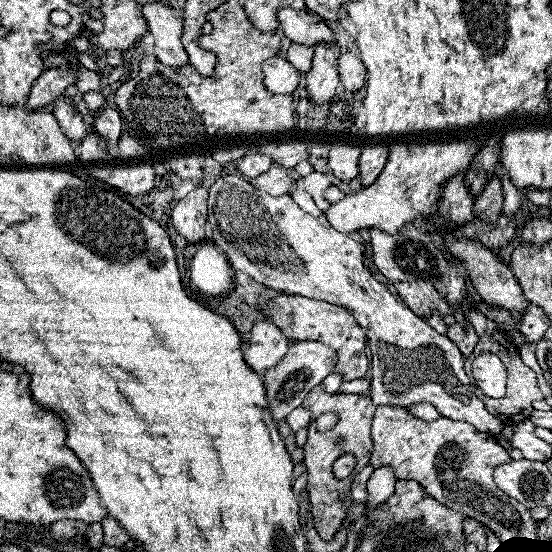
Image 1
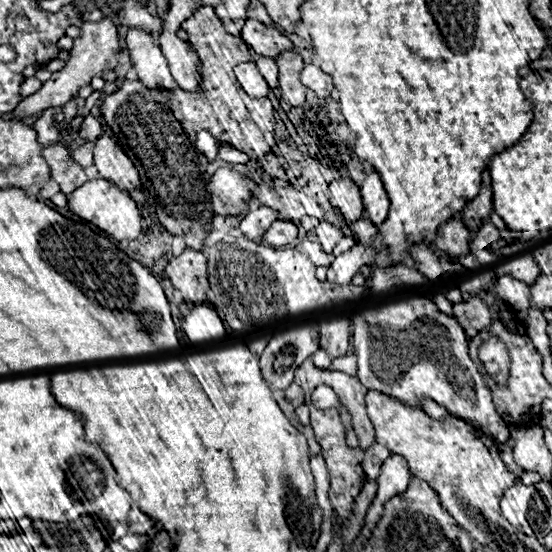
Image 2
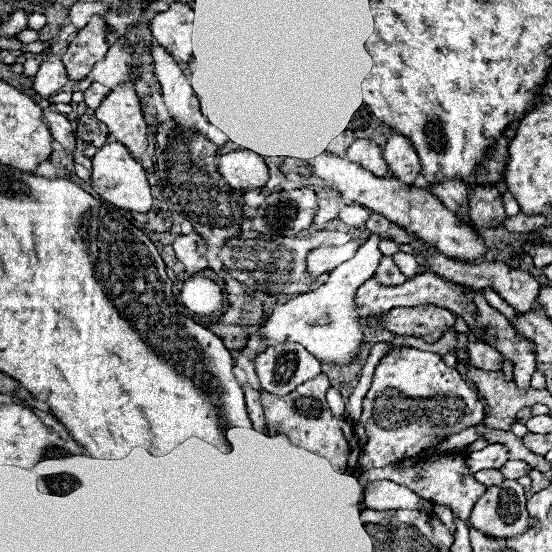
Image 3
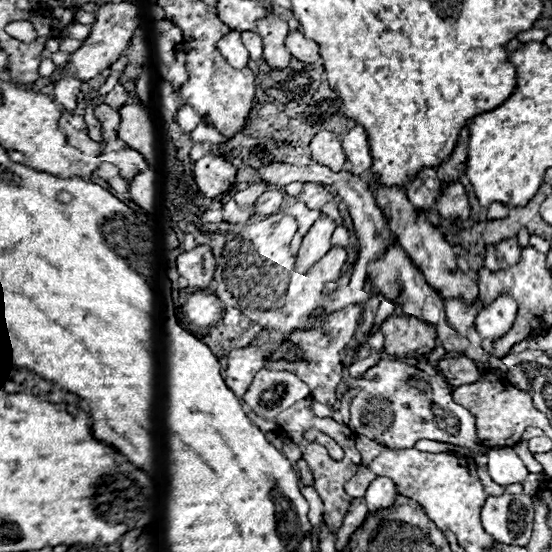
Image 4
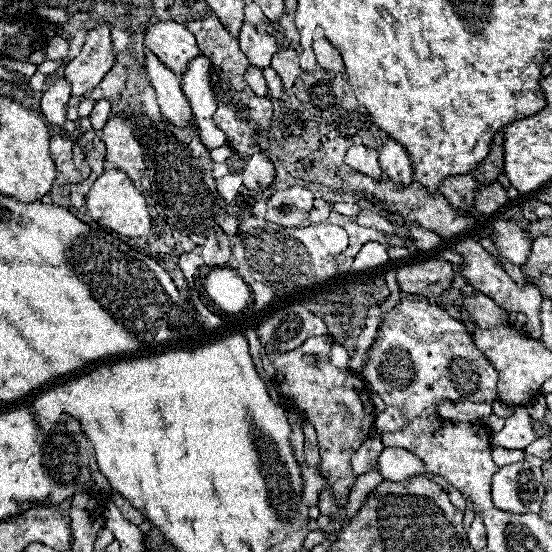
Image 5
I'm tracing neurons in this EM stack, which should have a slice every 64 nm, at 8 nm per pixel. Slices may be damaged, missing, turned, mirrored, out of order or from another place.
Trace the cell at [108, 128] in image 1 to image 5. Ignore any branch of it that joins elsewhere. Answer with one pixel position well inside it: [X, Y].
[101, 111]

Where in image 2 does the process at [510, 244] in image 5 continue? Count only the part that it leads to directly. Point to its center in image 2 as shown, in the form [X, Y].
[516, 293]

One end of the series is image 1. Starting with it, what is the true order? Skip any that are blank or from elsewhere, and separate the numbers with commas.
1, 2, 4, 5, 3

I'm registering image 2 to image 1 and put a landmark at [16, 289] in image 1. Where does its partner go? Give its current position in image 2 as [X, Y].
[2, 320]

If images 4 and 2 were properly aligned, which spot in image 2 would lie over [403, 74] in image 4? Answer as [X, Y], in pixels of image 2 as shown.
[418, 107]

